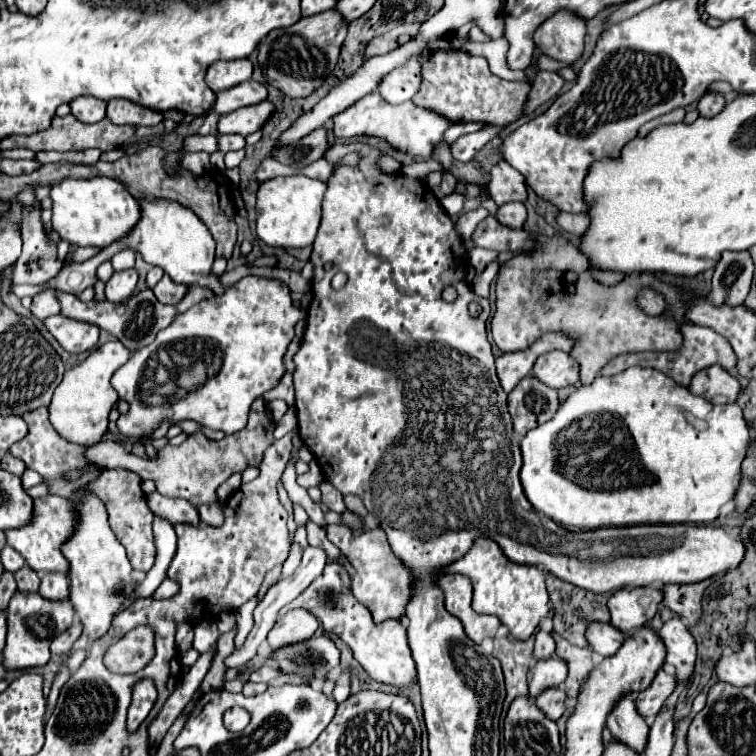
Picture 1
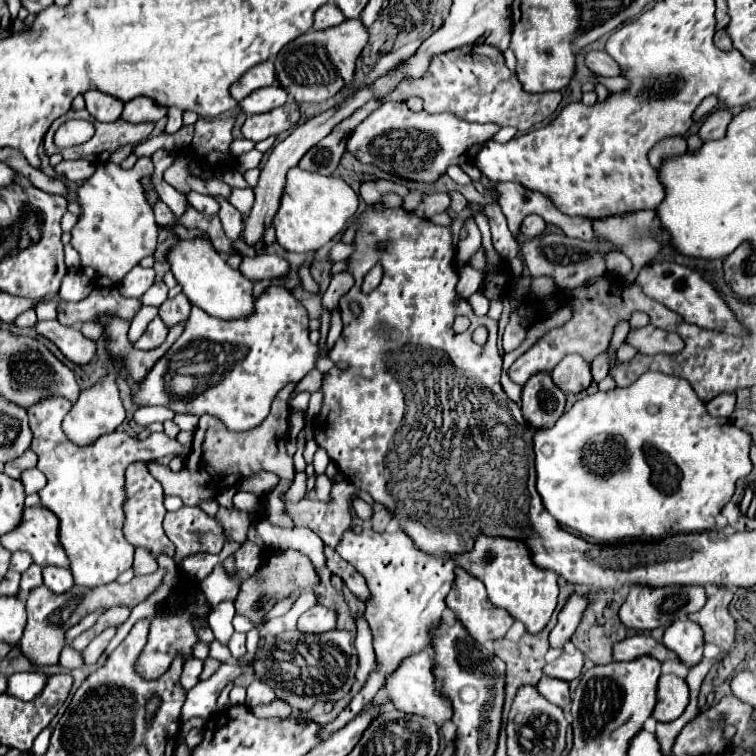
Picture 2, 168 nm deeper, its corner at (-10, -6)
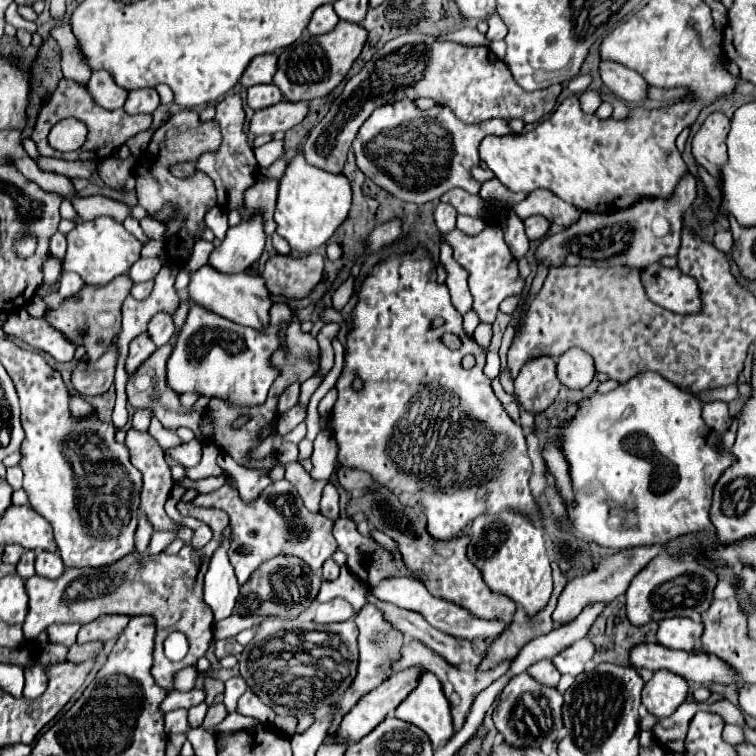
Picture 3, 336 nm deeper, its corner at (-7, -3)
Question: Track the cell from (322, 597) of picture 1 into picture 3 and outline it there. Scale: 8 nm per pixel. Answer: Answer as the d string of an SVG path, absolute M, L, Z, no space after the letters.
M432 672L420 676L418 688L396 708L396 718L424 730L434 748L454 736L450 704Z

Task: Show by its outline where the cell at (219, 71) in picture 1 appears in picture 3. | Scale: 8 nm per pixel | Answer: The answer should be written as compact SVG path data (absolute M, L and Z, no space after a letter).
M276 54L272 56L256 56L252 60L252 64L248 64L248 68L244 70L244 76L240 78L242 86L254 86L254 84L268 84L272 82L272 76L276 74Z

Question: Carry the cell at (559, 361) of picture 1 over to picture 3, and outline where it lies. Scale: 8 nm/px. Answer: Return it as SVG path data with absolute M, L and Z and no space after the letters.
M572 348L558 358L558 378L570 390L586 388L594 378L594 360L580 348Z

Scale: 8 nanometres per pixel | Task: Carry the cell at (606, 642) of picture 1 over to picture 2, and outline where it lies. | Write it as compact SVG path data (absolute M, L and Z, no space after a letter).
M633 635L627 637L623 641L617 641L613 645L613 659L615 661L631 661L639 655L653 655L655 659L659 659L661 663L669 657L675 659L675 655L661 643L657 643L651 635Z

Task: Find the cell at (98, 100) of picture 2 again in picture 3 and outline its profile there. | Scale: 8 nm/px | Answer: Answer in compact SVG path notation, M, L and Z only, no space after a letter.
M96 70L86 86L88 86L92 98L96 100L96 104L100 104L106 110L122 108L126 102L126 96L128 96L128 92L124 88L116 86L110 72L106 72L106 70Z

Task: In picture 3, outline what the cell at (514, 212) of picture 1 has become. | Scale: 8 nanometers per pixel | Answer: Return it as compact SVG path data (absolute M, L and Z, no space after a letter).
M530 216L530 218L524 220L524 230L526 230L526 236L530 240L544 238L548 228L550 228L550 222L544 216Z

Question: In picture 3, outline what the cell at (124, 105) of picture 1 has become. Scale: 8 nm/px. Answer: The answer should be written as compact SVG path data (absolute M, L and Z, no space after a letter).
M140 88L128 92L128 100L124 104L124 110L128 114L152 114L160 104L158 92L154 88Z

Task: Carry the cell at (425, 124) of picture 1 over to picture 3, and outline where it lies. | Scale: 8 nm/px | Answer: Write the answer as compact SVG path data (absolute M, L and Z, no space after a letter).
M400 100L396 106L376 108L360 128L352 148L358 168L380 188L402 202L426 204L452 188L464 188L470 194L480 192L482 184L472 178L470 168L480 164L478 146L486 134L510 136L514 132L508 120L494 118L480 124L462 124L448 106L438 104L430 110L420 110L414 100Z

